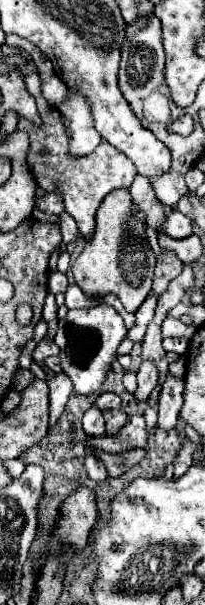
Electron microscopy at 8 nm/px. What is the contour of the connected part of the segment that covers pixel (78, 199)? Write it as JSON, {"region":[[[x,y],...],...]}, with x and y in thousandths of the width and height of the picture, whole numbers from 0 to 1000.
{"region":[[[180,119],[132,122],[122,139],[132,139],[132,149],[151,152],[151,159],[171,159],[190,188],[210,195],[200,212],[171,212],[151,202],[122,202],[122,198],[102,198],[83,205],[83,215],[122,215],[151,228],[151,245],[141,245],[141,258],[132,258],[151,284],[171,288],[180,304],[210,314],[288,317],[307,324],[317,350],[366,360],[395,387],[424,393],[434,387],[463,383],[463,350],[473,350],[493,331],[551,311],[629,311],[649,304],[649,294],[668,294],[668,281],[659,281],[649,268],[629,268],[629,261],[610,261],[610,255],[561,248],[512,231],[434,258],[405,258],[405,261],[337,258],[337,251],[327,251],[327,238],[337,238],[327,215],[298,202],[298,192],[288,192],[278,179],[239,175],[229,165],[200,159],[200,129],[190,129],[190,122]]]}

